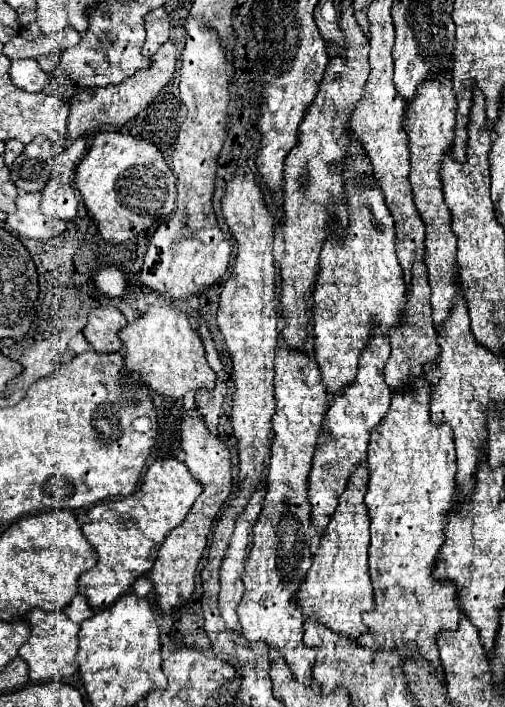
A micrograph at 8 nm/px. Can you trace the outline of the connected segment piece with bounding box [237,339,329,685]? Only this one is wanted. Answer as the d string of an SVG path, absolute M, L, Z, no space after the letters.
M283 339L277 341L277 357L275 357L275 415L273 415L273 445L271 445L271 461L269 461L269 475L267 475L267 495L263 503L263 511L259 513L255 527L253 527L253 547L245 559L245 571L243 571L243 585L245 593L237 607L241 633L247 641L263 641L269 649L281 651L281 657L293 671L295 681L301 681L303 685L313 683L313 661L317 655L317 649L309 649L303 645L303 611L295 603L295 593L305 581L305 573L311 567L311 535L309 535L309 513L311 505L307 501L307 477L311 471L313 453L317 447L317 437L323 431L325 425L325 413L327 413L329 401L325 385L321 383L321 373L315 361L305 351L295 351L289 347Z

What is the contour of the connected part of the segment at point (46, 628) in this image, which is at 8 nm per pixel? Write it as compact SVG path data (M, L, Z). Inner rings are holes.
M33 609L27 615L27 623L31 629L31 635L27 643L19 649L19 657L29 665L29 677L35 683L49 681L49 679L65 679L71 677L77 671L77 633L79 625L73 623L63 611L43 611L43 609Z

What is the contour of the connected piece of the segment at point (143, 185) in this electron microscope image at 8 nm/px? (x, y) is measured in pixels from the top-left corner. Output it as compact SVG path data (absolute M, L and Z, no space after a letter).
M146 130L137 137L121 131L93 137L93 145L75 171L75 187L107 243L121 243L173 213L175 173L169 167L168 152L160 150Z

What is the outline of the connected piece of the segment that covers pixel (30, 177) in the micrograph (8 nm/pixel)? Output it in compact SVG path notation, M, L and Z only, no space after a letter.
M35 137L13 161L11 181L23 191L43 191L53 169L53 153L47 137Z

